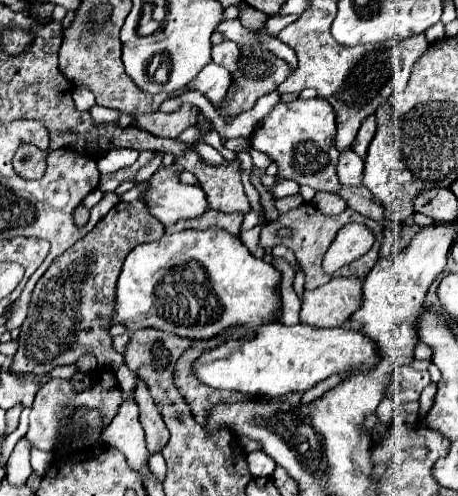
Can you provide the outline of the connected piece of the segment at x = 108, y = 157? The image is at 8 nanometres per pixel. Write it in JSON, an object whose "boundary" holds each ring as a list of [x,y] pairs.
{"boundary":[[[112,149],[110,153],[106,153],[98,161],[98,169],[102,173],[112,173],[112,171],[118,171],[122,167],[132,165],[136,159],[138,159],[138,151],[136,149]]]}

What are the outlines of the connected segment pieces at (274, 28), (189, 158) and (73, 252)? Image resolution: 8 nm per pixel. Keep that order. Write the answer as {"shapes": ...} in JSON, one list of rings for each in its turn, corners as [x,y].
{"shapes":[[[[286,15],[286,17],[270,17],[270,21],[266,21],[264,25],[266,25],[266,29],[264,29],[264,33],[268,33],[268,35],[278,35],[288,23],[292,23],[294,19],[298,19],[298,15]]],[[[188,153],[184,159],[176,159],[176,165],[188,169],[196,175],[198,185],[208,197],[210,209],[222,213],[242,213],[250,211],[248,197],[240,183],[240,161],[228,161],[226,165],[212,167],[206,165],[196,153]]],[[[136,199],[132,203],[120,201],[86,237],[78,239],[68,251],[58,255],[32,291],[28,315],[20,327],[18,351],[14,355],[10,371],[40,375],[62,365],[74,365],[82,355],[88,353],[96,355],[100,371],[116,371],[120,365],[126,365],[124,355],[112,347],[112,337],[110,337],[110,321],[112,321],[110,317],[114,315],[114,303],[116,303],[116,281],[122,271],[122,263],[126,255],[136,245],[160,239],[162,235],[164,235],[164,225],[158,223],[158,219],[154,219],[154,215],[150,213],[148,205],[142,199]]]]}

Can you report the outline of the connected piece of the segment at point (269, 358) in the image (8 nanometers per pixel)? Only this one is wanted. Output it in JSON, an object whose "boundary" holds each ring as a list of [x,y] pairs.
{"boundary":[[[266,323],[254,339],[226,339],[222,345],[204,351],[192,369],[196,377],[216,389],[240,391],[242,395],[284,397],[294,391],[308,391],[318,381],[334,373],[350,373],[354,369],[372,367],[376,363],[374,343],[348,327],[314,327],[306,323],[284,325]]]}

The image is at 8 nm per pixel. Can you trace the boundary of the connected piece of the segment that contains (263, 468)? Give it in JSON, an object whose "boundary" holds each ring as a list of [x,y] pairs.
{"boundary":[[[264,451],[248,453],[246,461],[248,461],[248,469],[250,469],[252,477],[270,477],[276,467],[276,463]]]}

